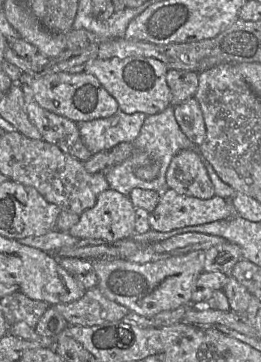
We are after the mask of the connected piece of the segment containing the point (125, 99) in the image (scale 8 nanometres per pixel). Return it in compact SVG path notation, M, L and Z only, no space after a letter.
M145 56L96 58L85 63L84 72L93 74L116 99L119 109L126 114L142 112L154 115L164 111L171 104L171 91L166 80L168 67L156 58Z

